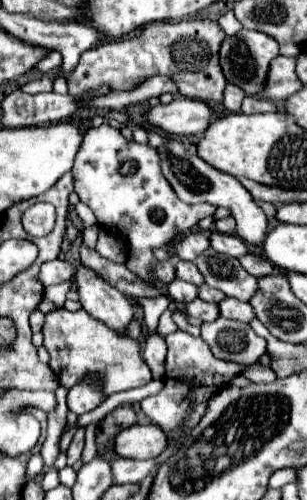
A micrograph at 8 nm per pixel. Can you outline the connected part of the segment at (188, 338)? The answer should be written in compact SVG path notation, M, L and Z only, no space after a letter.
M175 331L165 337L167 343L167 359L165 359L165 377L163 377L163 389L147 399L141 401L141 411L161 427L161 431L167 437L167 447L157 459L147 459L147 461L129 461L129 459L119 459L113 463L113 477L115 483L137 483L143 481L155 465L163 465L171 455L173 455L173 445L177 445L177 439L173 437L177 429L181 429L179 441L185 441L185 437L193 431L193 427L201 421L205 415L209 399L213 399L223 387L229 385L235 377L239 377L247 367L233 363L233 361L223 361L217 359L209 345L201 339L195 337L187 331Z

